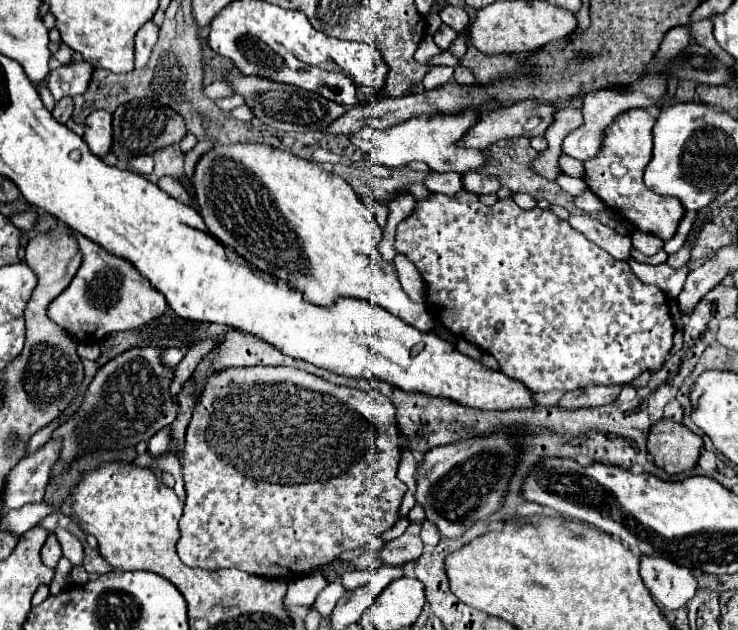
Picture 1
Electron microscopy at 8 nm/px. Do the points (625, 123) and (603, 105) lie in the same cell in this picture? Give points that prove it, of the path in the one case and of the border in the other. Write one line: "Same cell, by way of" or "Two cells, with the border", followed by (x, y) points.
Two cells, with the border (584, 163), (598, 155), (598, 152), (602, 149), (606, 128), (609, 128), (622, 112), (627, 112), (634, 108), (647, 109)

